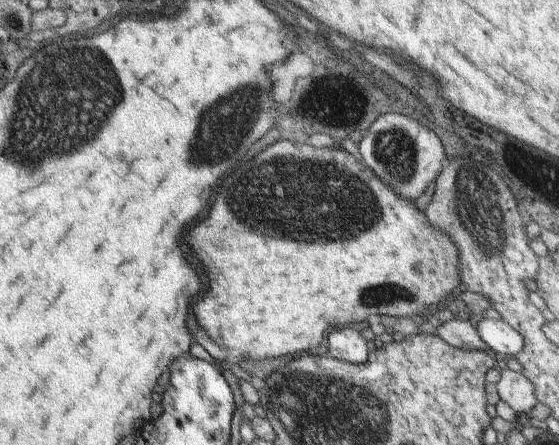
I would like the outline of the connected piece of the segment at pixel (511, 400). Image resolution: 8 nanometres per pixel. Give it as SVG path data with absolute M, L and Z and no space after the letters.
M502 368L501 378L495 385L499 398L518 414L529 412L537 404L534 386L521 373Z

